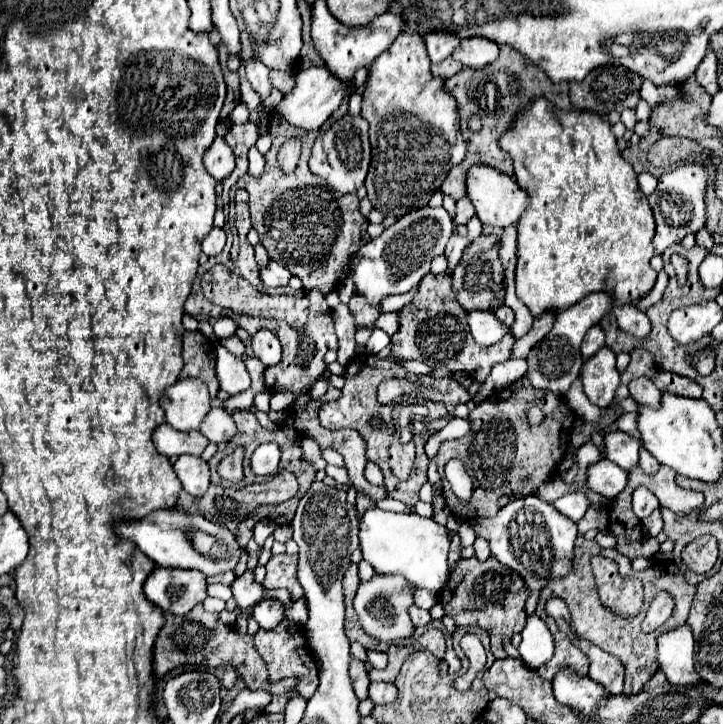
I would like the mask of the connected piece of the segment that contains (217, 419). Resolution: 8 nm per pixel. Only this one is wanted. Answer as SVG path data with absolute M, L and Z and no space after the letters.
M214 408L204 418L204 422L200 426L200 432L214 444L230 442L234 438L234 434L236 434L236 424L234 424L232 416L226 410Z

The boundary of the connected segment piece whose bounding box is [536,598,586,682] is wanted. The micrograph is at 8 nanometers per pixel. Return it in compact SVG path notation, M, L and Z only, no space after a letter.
M540 598L538 608L536 608L536 614L540 614L540 618L548 624L550 632L554 634L556 650L554 650L552 660L548 660L544 666L538 668L538 674L540 674L544 680L548 680L548 682L554 678L556 670L562 670L562 668L570 668L570 670L574 670L576 674L584 676L584 674L586 674L586 658L584 658L584 654L582 654L576 646L572 646L572 642L568 642L568 636L566 636L566 634L562 634L562 632L558 630L556 622L546 614L544 604L546 604L546 600Z

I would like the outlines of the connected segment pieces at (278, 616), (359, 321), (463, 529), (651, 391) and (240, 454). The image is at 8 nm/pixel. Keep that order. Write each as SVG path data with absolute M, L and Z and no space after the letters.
M266 598L262 602L258 602L252 608L252 616L254 620L260 624L260 628L264 630L272 630L276 624L282 622L284 618L284 604L280 600L274 598Z
M354 294L350 298L348 306L350 306L352 314L354 314L356 326L372 326L376 322L376 318L380 316L378 306L368 306L368 302L364 302L362 294Z
M463 522L460 526L458 536L462 540L462 546L472 546L476 539L475 532L472 531L471 526L467 522Z
M634 378L628 384L630 396L636 398L638 404L646 404L646 406L658 406L660 404L660 390L654 386L654 382L650 378Z
M236 448L234 454L226 456L220 466L218 466L218 474L224 478L224 480L230 480L230 482L240 482L244 478L244 472L242 472L242 458L244 458L244 450L242 448Z

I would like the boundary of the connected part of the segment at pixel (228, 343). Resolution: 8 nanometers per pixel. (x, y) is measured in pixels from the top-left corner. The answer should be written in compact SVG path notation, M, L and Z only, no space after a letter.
M234 334L234 336L230 336L230 338L226 338L226 340L222 340L222 344L232 352L232 354L236 354L236 356L242 356L244 352L246 352L246 346L244 346L244 342Z

